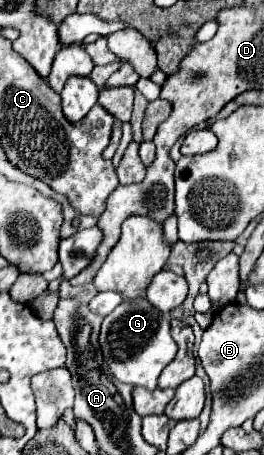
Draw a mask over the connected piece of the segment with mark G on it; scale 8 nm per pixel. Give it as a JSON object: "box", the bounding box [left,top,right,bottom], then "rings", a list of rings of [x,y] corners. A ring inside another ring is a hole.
{"box":[100,298,178,390],"rings":[[[146,298],[122,302],[122,306],[104,318],[100,330],[100,348],[106,364],[120,382],[142,386],[146,390],[156,388],[160,372],[174,360],[174,354],[178,350],[176,342],[170,336],[170,316],[150,306]]]}

